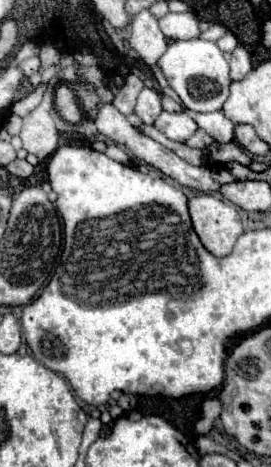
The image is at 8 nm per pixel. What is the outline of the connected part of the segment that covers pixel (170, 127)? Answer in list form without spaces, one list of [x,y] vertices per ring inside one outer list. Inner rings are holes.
[[[162,112],[154,122],[154,126],[176,142],[186,142],[198,130],[198,124],[186,112],[178,112],[178,114]]]

